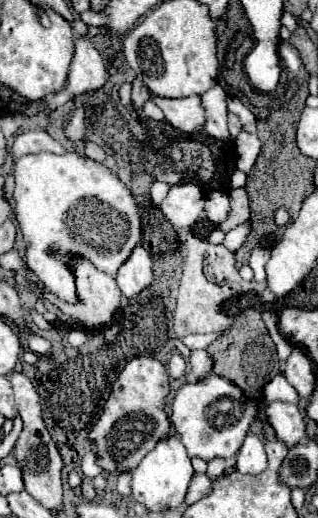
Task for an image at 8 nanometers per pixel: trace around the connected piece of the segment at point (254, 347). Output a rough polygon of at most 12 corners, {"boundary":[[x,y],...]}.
{"boundary":[[259,311],[207,347],[213,373],[253,401],[279,371]]}

